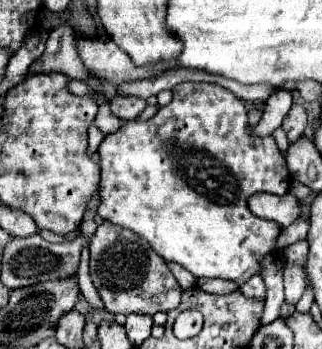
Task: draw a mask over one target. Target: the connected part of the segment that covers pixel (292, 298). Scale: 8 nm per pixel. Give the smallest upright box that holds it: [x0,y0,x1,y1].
[284,267,306,305]

